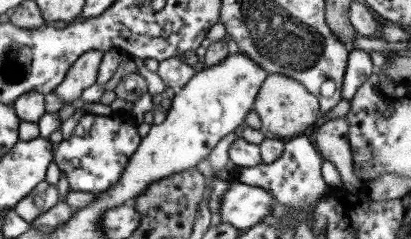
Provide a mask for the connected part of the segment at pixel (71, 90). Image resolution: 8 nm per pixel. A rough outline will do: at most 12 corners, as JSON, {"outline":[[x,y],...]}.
{"outline":[[104,51],[81,54],[51,93],[65,103],[80,100],[96,83]]}

